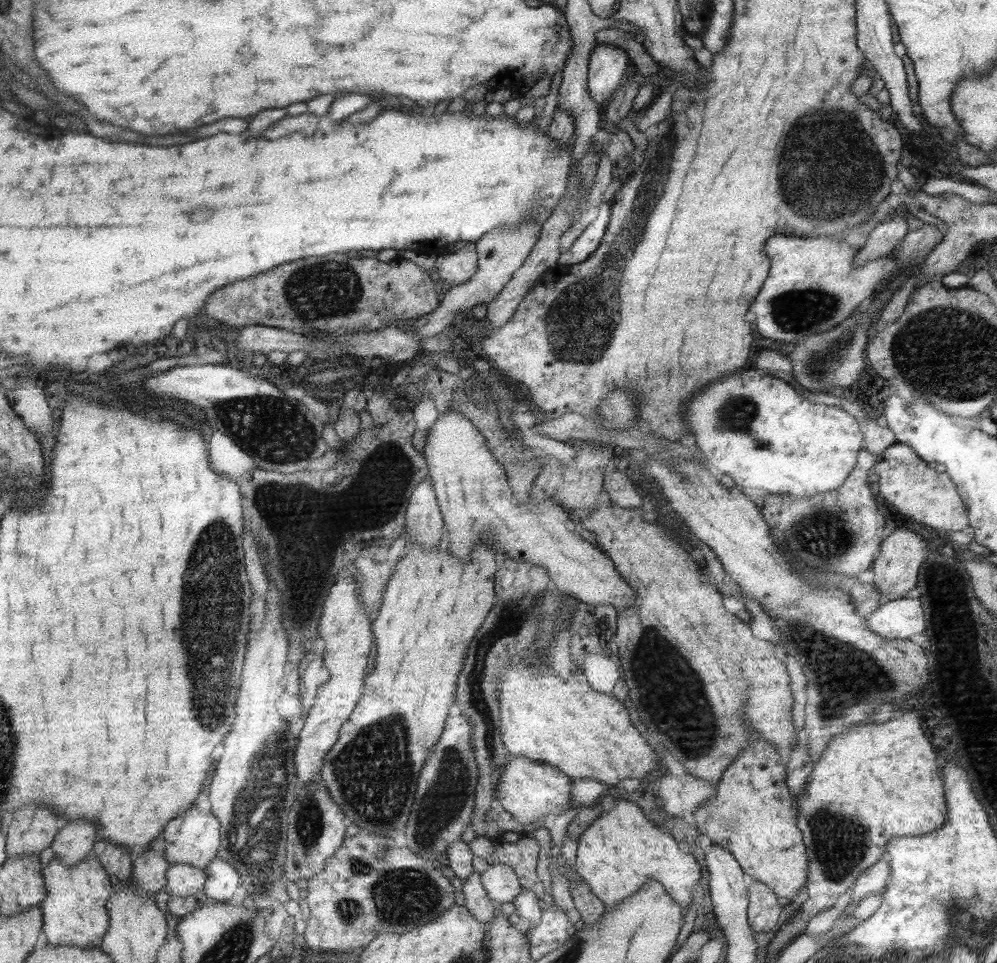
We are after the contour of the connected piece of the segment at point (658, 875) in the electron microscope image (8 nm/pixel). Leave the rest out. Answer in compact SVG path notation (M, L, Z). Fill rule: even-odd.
M617 799L609 812L603 812L601 816L595 818L590 826L581 833L577 840L575 874L581 877L585 883L590 885L590 891L594 893L599 900L603 901L606 909L619 907L621 900L629 895L639 891L643 884L655 882L662 884L667 893L670 893L671 899L685 910L685 906L691 902L693 896L693 886L699 878L699 866L691 854L685 854L685 849L677 844L673 837L664 834L659 827L654 826L645 816L639 806L627 799Z

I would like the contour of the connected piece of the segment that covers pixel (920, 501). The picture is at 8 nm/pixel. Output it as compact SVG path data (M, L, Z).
M893 443L887 446L875 460L873 473L878 476L876 494L881 500L915 522L921 522L940 532L963 530L969 526L967 511L953 481L945 472L936 472L927 467L927 463L905 444Z

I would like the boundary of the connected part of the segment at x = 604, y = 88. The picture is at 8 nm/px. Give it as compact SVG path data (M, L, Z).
M597 43L590 51L587 70L587 91L595 105L609 100L627 68L627 51L613 44Z

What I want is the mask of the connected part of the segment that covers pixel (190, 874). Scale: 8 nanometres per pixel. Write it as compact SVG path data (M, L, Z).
M173 863L166 870L166 886L163 888L171 897L193 897L202 890L206 874L187 863Z

